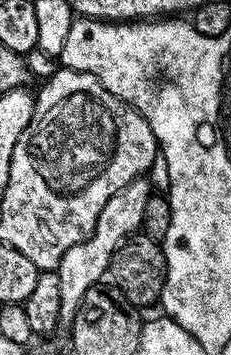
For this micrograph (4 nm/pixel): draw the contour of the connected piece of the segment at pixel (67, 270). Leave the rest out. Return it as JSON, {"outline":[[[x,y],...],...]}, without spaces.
{"outline":[[[149,178],[133,179],[124,189],[108,197],[108,205],[100,209],[92,233],[82,243],[72,245],[68,253],[59,261],[56,268],[60,277],[60,320],[69,325],[74,321],[74,314],[90,287],[97,287],[107,278],[112,257],[119,247],[141,228],[144,221],[144,209],[148,206],[148,197],[152,194]]]}

